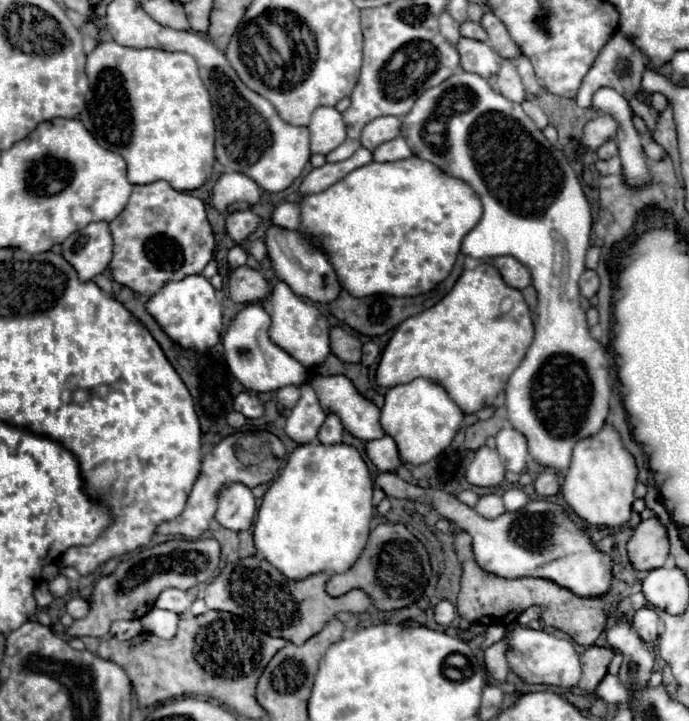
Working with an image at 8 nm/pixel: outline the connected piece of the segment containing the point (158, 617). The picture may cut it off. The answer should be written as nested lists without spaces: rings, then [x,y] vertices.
[[[152,608],[146,616],[140,618],[140,622],[142,622],[146,632],[152,632],[160,638],[172,638],[178,630],[180,616],[176,612],[166,612],[166,610]]]

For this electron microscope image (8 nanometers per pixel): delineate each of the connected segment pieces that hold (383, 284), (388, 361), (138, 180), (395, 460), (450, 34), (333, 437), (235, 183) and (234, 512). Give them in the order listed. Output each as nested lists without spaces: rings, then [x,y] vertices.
[[[418,156],[396,162],[370,162],[318,194],[302,196],[294,192],[288,196],[288,202],[302,206],[300,234],[308,240],[320,240],[320,252],[324,252],[334,266],[340,286],[356,298],[372,294],[402,298],[432,290],[450,274],[464,236],[482,218],[482,202],[468,182],[444,174],[438,166]]]
[[[482,262],[472,270],[464,270],[454,288],[432,308],[410,316],[404,320],[394,336],[390,338],[388,346],[382,352],[376,382],[384,388],[392,388],[396,384],[406,384],[414,378],[428,378],[442,384],[452,400],[460,404],[460,408],[470,414],[484,406],[490,406],[496,394],[504,388],[510,374],[518,368],[520,360],[524,358],[530,342],[534,338],[534,324],[530,316],[530,308],[520,290],[510,288],[496,266],[490,262]]]
[[[106,40],[100,42],[92,54],[88,54],[86,74],[90,92],[80,120],[102,148],[124,156],[128,162],[130,184],[152,184],[166,180],[178,192],[190,192],[200,188],[210,178],[214,166],[212,104],[208,90],[198,76],[198,66],[190,54],[152,48],[136,50]]]
[[[390,436],[368,442],[366,444],[366,454],[376,464],[376,468],[380,472],[396,472],[402,464],[396,442]]]
[[[442,12],[440,16],[440,34],[450,42],[456,44],[460,40],[460,32],[458,32],[460,24],[456,20],[452,20],[452,16],[448,16],[448,12]]]
[[[328,414],[322,428],[318,430],[318,440],[322,444],[338,444],[338,442],[342,442],[342,432],[344,432],[344,428],[340,424],[340,418]]]
[[[226,172],[216,180],[212,188],[210,206],[218,212],[230,214],[238,210],[248,210],[260,200],[260,196],[262,190],[252,178],[240,172]]]
[[[232,484],[220,494],[220,504],[216,510],[216,520],[234,532],[248,530],[254,522],[256,500],[248,486]]]

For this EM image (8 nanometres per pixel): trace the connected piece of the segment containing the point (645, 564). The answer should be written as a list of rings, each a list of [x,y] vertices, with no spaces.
[[[656,516],[642,520],[636,526],[634,536],[628,542],[628,554],[636,570],[648,572],[666,564],[670,556],[670,540],[666,528]]]

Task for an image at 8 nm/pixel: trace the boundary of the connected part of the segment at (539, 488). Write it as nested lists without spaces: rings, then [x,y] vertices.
[[[544,470],[542,474],[538,474],[538,478],[534,480],[534,488],[540,496],[554,496],[560,490],[556,474],[550,470]]]

